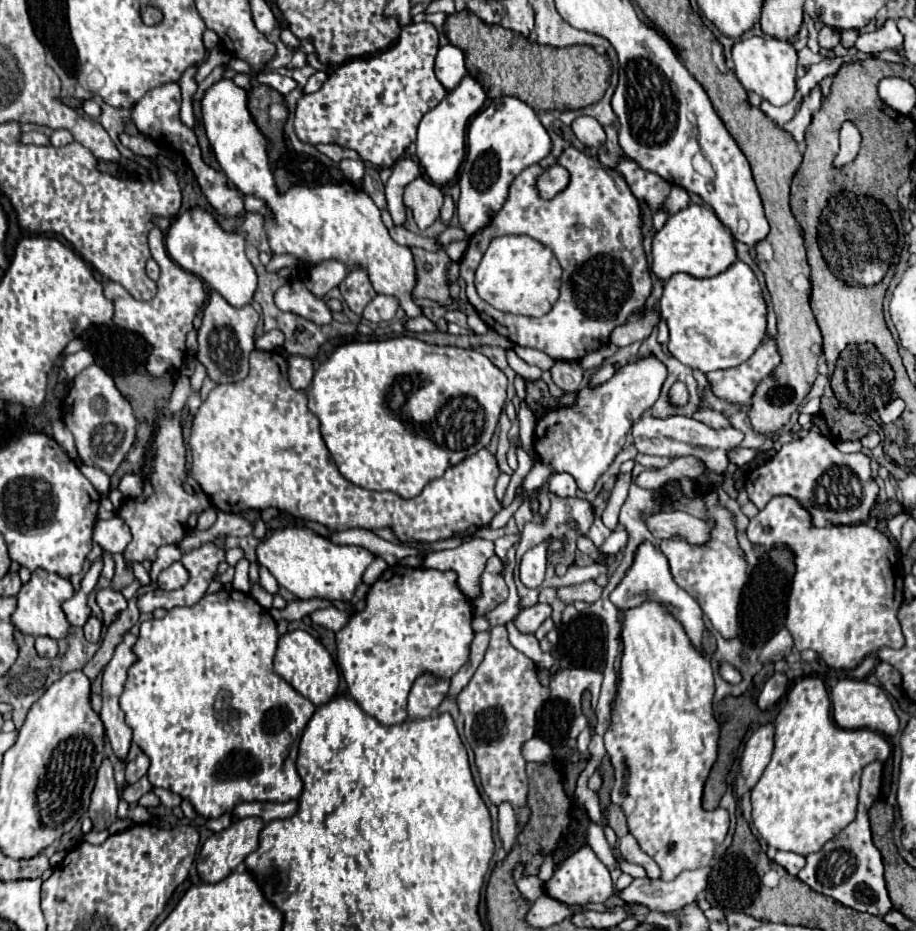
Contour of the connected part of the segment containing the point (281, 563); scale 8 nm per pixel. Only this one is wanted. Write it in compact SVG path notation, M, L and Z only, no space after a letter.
M286 525L272 529L272 533L260 539L256 547L256 561L266 567L280 587L294 593L298 599L328 599L328 601L350 601L356 587L362 583L366 567L374 561L374 555L364 547L336 545L326 537L318 535L308 527Z

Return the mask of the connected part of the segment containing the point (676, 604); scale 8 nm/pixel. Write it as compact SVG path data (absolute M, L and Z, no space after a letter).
M644 541L636 553L634 553L634 561L630 565L630 569L626 571L626 575L622 577L622 581L618 583L618 587L610 593L610 601L620 609L620 619L622 619L622 613L628 609L628 607L634 607L636 605L636 599L656 599L660 603L664 603L666 607L672 607L672 613L674 617L682 623L686 635L690 637L690 641L700 649L700 639L702 639L702 633L704 633L704 615L702 615L702 609L700 605L682 589L674 583L672 575L670 575L670 567L668 567L668 561L666 561L666 555L656 549L650 541Z

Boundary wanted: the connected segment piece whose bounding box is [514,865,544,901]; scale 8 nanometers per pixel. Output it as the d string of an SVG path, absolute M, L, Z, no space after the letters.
M518 865L516 871L514 871L514 879L518 883L518 889L522 891L522 895L528 901L536 901L544 893L544 883L538 877L524 877L522 871L524 871L522 865Z

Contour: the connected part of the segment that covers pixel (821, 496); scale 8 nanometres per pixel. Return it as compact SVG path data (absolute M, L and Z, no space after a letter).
M814 431L782 445L766 465L754 469L746 481L746 491L758 509L774 495L796 497L810 511L816 527L866 523L878 497L878 485L870 473L870 457L864 453L840 453L830 439Z

